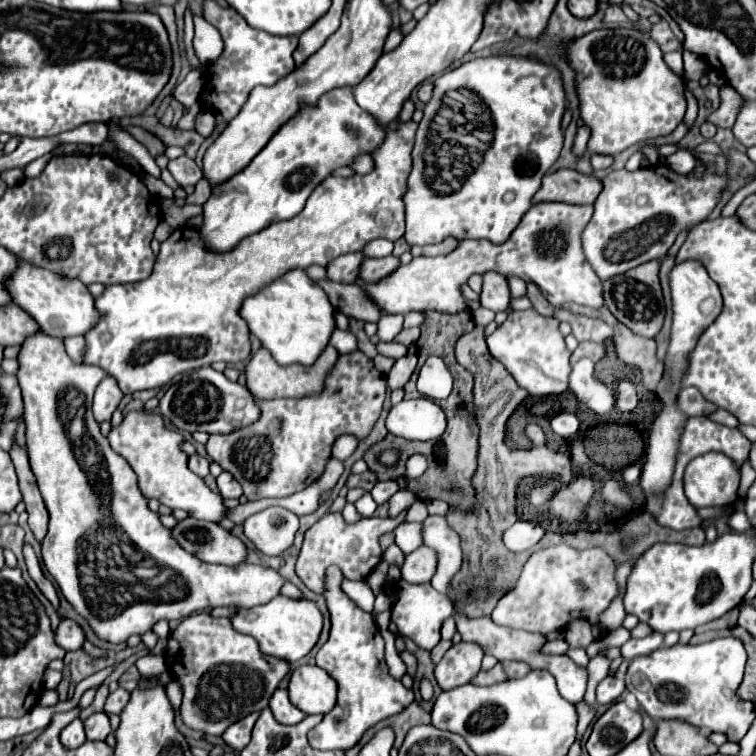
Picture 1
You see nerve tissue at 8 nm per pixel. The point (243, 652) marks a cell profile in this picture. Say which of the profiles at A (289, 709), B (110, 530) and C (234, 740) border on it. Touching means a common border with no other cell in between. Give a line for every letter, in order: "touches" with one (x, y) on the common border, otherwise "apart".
A: touches (271, 696)
B: touches (191, 614)
C: touches (236, 721)

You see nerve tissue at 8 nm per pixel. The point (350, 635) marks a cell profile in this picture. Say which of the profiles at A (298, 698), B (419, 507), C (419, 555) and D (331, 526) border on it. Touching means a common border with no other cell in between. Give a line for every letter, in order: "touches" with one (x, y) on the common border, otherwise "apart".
A: touches (335, 681)
B: apart
C: apart
D: touches (337, 567)

